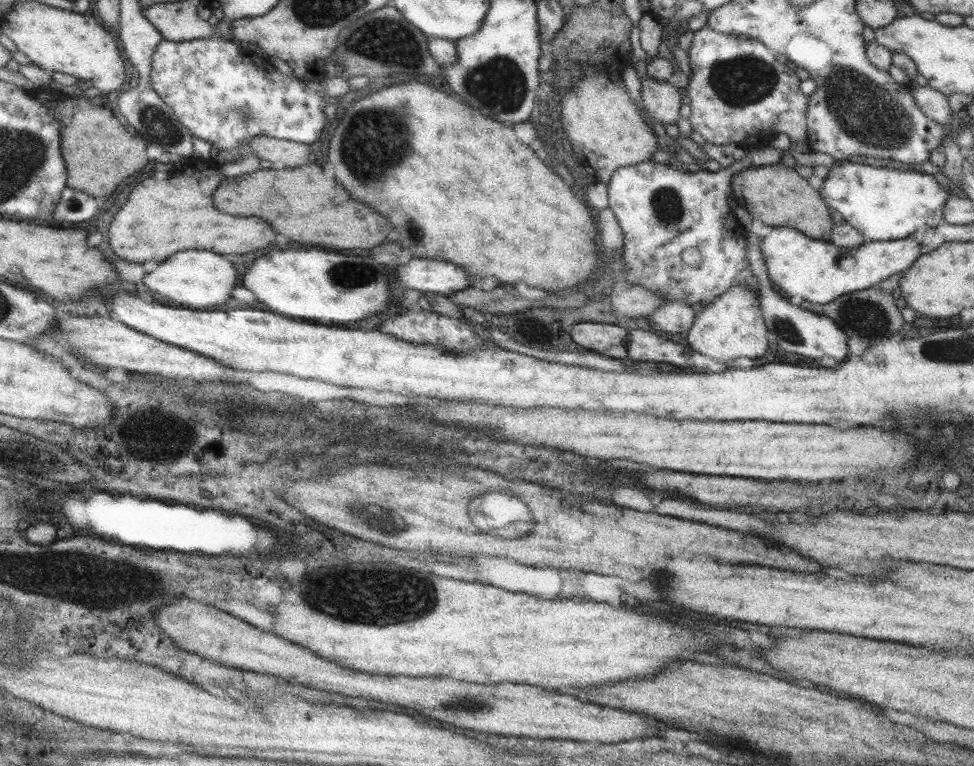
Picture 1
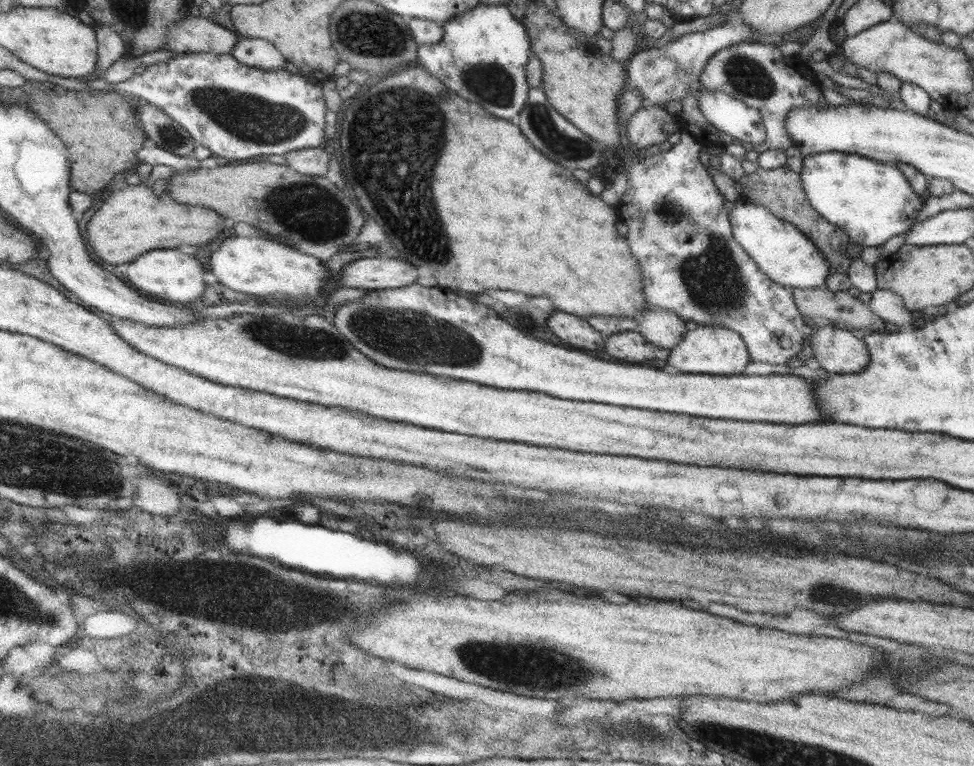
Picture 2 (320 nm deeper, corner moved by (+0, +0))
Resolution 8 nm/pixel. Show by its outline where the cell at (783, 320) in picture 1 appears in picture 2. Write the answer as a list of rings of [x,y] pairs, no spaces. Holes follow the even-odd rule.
[[[821,322],[819,329],[808,330],[805,344],[810,345],[812,357],[830,375],[859,372],[868,365],[870,359],[864,339],[856,338],[847,329],[840,329],[830,322]]]

